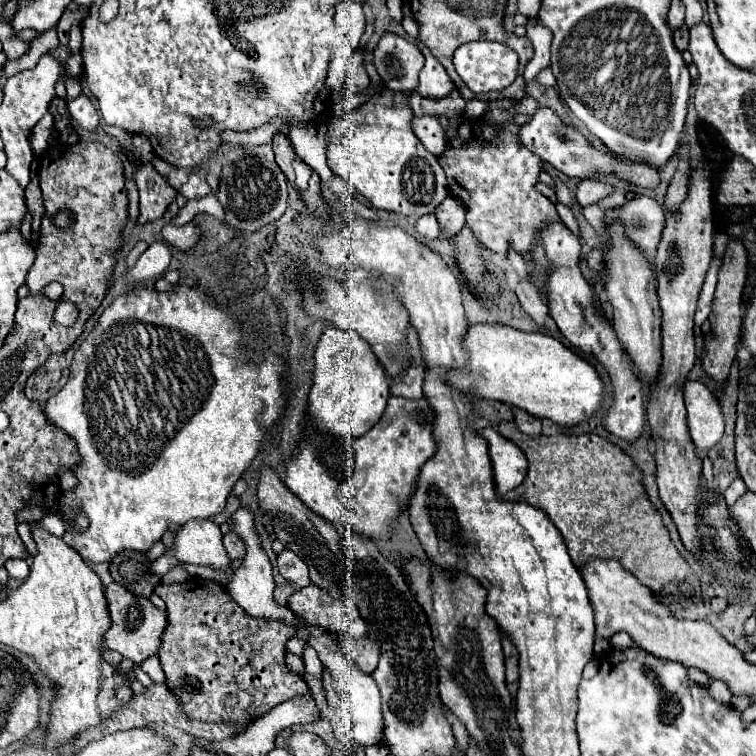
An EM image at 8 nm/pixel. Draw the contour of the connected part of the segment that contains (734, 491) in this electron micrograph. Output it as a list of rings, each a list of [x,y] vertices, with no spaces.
[[[737,477],[737,479],[733,479],[733,483],[727,487],[727,491],[723,493],[725,495],[725,501],[727,501],[727,505],[731,507],[737,499],[739,499],[739,495],[741,493],[745,493],[747,491],[747,487],[745,487],[745,483],[743,483],[743,479],[741,477]]]

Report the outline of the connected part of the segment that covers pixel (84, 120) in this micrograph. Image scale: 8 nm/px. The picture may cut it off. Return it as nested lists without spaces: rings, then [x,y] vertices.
[[[79,95],[77,99],[73,99],[69,103],[69,113],[73,117],[73,121],[89,131],[89,133],[97,133],[97,125],[99,125],[99,117],[97,117],[97,111],[93,107],[93,103],[89,101],[87,95]]]

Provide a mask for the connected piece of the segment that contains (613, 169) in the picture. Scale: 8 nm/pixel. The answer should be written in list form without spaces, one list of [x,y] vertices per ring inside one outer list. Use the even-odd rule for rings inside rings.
[[[539,107],[533,113],[529,123],[519,125],[517,139],[523,147],[527,147],[531,153],[535,153],[541,161],[551,163],[555,169],[559,169],[561,173],[565,173],[569,177],[583,179],[583,177],[591,177],[593,173],[603,173],[603,175],[617,175],[617,177],[627,179],[639,187],[645,187],[645,189],[653,189],[659,185],[659,175],[657,175],[655,167],[649,167],[645,163],[621,163],[621,161],[597,151],[595,147],[591,147],[587,143],[587,139],[583,137],[583,133],[579,129],[565,125],[555,115],[555,111],[545,109],[545,107]]]

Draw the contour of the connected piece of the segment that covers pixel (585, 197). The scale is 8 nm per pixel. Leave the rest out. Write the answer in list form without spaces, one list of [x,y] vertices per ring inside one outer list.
[[[583,179],[579,185],[577,185],[577,191],[575,191],[575,201],[581,205],[581,207],[587,207],[587,205],[593,205],[593,203],[599,203],[605,195],[609,195],[613,189],[599,181],[599,179]]]

